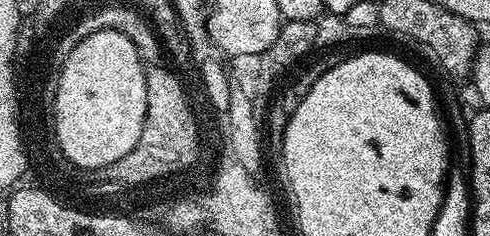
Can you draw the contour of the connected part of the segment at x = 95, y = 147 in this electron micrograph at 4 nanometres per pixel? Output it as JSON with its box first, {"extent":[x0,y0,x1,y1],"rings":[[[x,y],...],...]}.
{"extent":[54,29,147,170],"rings":[[[101,29],[82,38],[66,56],[58,74],[57,93],[54,96],[56,123],[61,132],[61,144],[66,144],[69,156],[80,170],[96,170],[111,162],[119,162],[123,154],[131,154],[147,114],[147,84],[144,68],[131,40],[113,29]]]}

